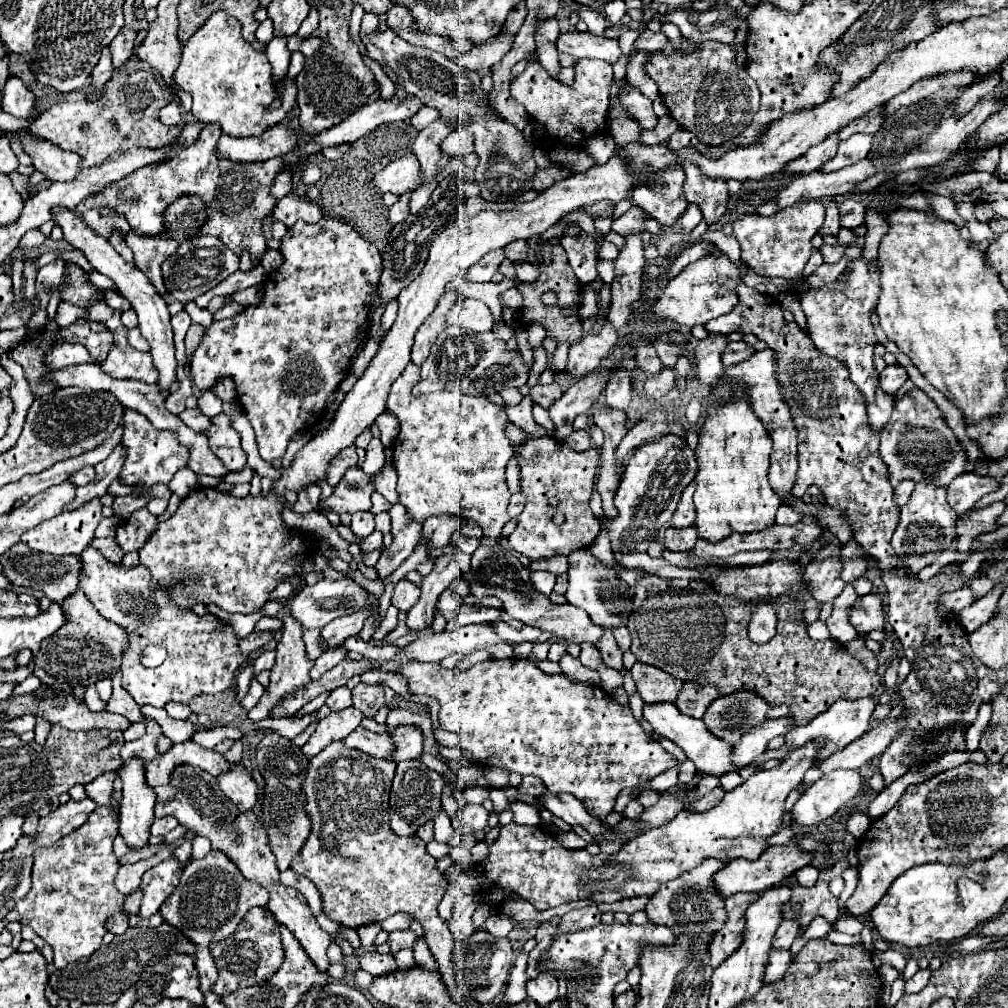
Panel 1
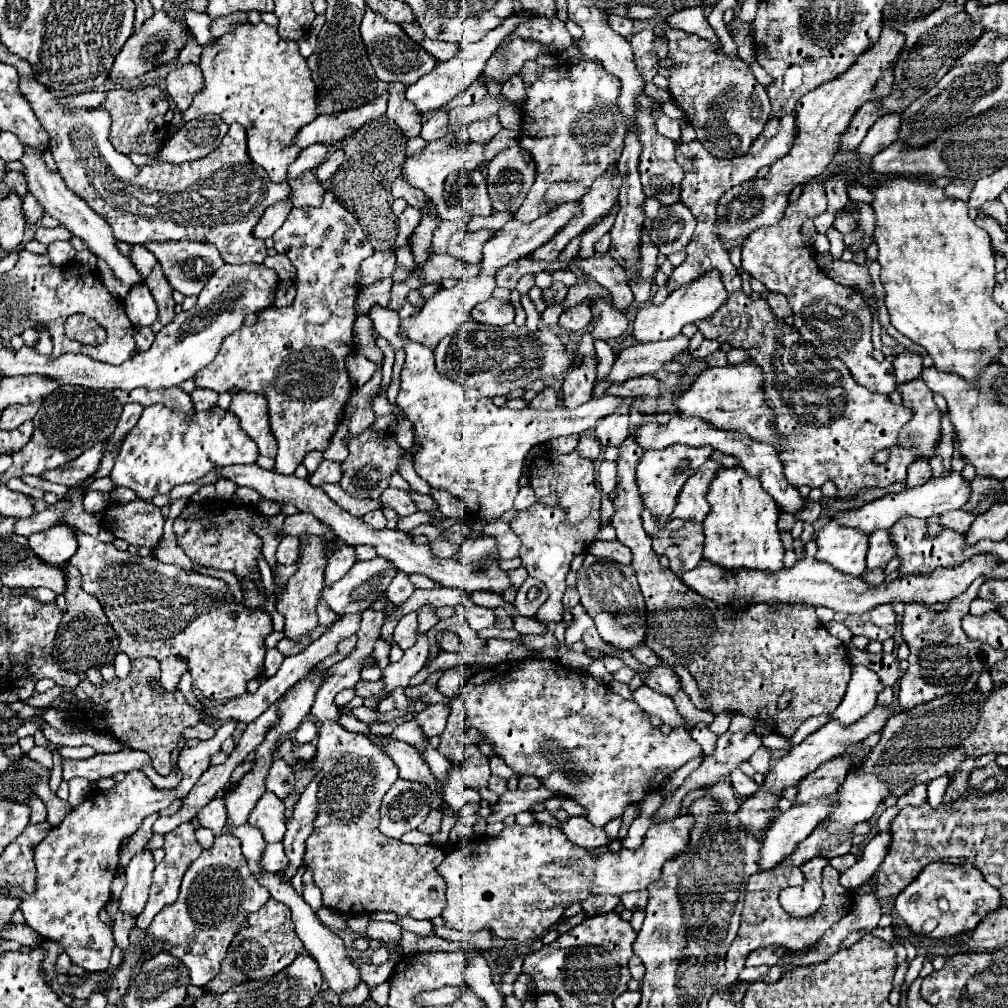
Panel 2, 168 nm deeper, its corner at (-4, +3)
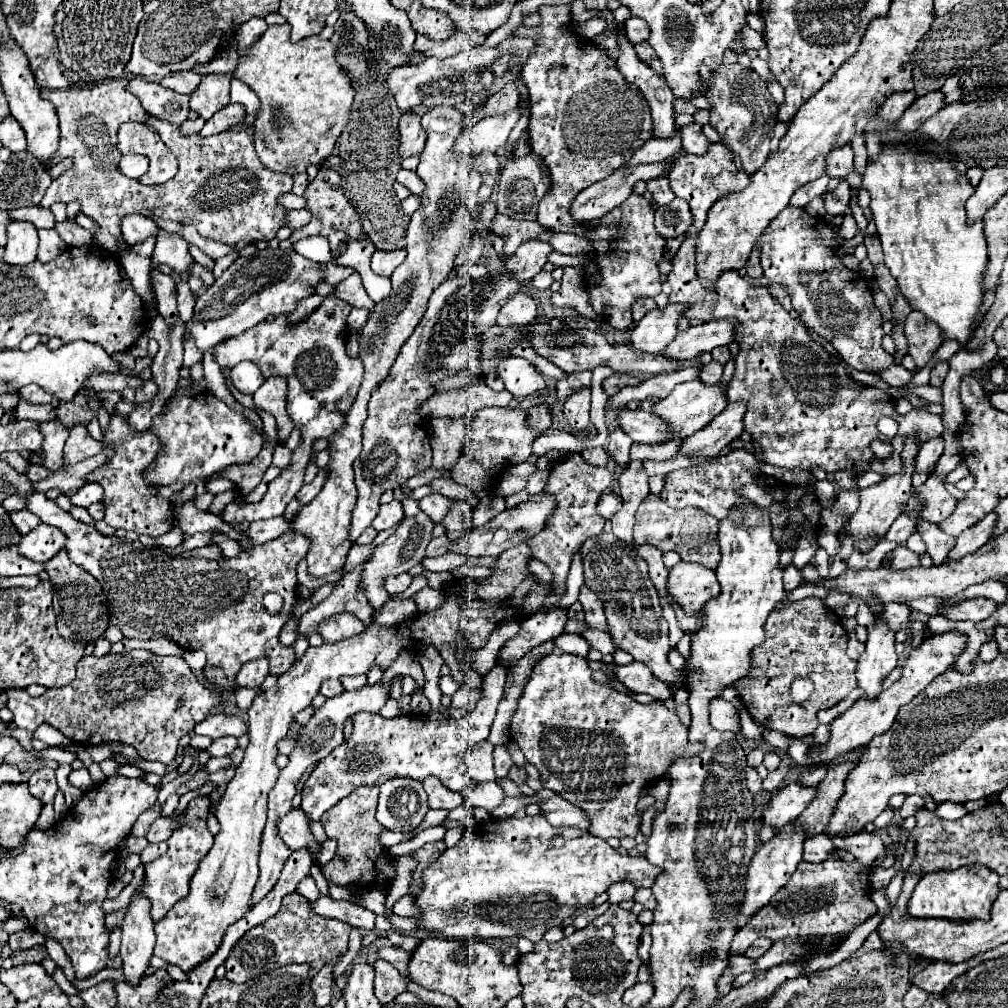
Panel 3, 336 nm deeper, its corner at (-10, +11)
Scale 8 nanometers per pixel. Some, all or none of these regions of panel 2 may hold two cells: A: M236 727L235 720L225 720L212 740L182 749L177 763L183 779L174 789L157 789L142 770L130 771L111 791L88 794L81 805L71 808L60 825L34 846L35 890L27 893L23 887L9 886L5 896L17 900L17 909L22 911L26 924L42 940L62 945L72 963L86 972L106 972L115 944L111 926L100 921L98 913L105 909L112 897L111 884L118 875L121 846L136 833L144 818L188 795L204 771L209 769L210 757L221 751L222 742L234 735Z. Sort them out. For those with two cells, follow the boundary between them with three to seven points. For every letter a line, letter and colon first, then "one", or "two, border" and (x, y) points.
A: one

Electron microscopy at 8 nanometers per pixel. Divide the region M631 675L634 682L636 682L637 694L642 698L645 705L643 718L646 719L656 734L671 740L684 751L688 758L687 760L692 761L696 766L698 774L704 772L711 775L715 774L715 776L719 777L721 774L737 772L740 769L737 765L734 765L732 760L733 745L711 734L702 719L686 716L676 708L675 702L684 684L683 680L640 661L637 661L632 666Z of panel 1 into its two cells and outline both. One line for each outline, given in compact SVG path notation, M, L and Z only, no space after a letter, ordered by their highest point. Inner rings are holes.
M637 661L631 669L637 694L646 704L675 703L680 689L684 684L683 680L668 675L664 670Z
M675 703L646 704L643 709L643 718L646 719L656 734L660 734L660 736L671 740L684 751L684 754L688 758L687 760L692 761L694 766L696 766L698 774L704 772L711 775L715 774L715 776L719 777L721 774L737 772L740 769L737 765L734 765L734 761L732 760L733 745L711 734L702 719L682 714L676 708Z

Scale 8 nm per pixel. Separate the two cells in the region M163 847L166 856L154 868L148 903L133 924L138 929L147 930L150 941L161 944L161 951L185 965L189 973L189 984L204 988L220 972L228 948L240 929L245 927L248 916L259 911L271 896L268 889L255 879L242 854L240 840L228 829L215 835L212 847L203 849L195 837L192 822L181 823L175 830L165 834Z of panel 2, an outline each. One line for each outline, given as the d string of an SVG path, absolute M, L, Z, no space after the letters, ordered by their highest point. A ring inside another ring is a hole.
M192 822L181 823L175 830L165 834L163 847L166 856L164 860L158 863L156 868L154 868L152 886L150 888L150 896L146 908L144 908L144 912L137 917L137 920L133 921L133 924L135 924L138 929L148 930L154 917L156 917L164 907L172 905L172 903L177 901L181 881L186 870L203 851L203 847L200 846L200 843L198 843L195 837L195 827L193 827Z
M228 829L215 835L212 847L203 849L186 870L177 901L154 917L147 930L153 943L180 960L189 973L189 984L205 987L220 972L230 944L245 927L248 916L270 899L268 889L260 885L244 858L240 840Z

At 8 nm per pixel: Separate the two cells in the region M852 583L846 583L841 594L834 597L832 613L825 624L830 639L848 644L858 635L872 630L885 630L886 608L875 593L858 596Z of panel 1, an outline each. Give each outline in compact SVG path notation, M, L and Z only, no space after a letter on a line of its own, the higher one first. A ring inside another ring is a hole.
M846 583L841 594L834 597L834 601L831 601L833 604L832 613L825 621L830 639L839 642L839 644L848 644L859 635L848 621L850 608L859 597L854 589L852 583Z
M875 593L859 596L850 608L848 621L859 635L872 630L885 630L886 608Z

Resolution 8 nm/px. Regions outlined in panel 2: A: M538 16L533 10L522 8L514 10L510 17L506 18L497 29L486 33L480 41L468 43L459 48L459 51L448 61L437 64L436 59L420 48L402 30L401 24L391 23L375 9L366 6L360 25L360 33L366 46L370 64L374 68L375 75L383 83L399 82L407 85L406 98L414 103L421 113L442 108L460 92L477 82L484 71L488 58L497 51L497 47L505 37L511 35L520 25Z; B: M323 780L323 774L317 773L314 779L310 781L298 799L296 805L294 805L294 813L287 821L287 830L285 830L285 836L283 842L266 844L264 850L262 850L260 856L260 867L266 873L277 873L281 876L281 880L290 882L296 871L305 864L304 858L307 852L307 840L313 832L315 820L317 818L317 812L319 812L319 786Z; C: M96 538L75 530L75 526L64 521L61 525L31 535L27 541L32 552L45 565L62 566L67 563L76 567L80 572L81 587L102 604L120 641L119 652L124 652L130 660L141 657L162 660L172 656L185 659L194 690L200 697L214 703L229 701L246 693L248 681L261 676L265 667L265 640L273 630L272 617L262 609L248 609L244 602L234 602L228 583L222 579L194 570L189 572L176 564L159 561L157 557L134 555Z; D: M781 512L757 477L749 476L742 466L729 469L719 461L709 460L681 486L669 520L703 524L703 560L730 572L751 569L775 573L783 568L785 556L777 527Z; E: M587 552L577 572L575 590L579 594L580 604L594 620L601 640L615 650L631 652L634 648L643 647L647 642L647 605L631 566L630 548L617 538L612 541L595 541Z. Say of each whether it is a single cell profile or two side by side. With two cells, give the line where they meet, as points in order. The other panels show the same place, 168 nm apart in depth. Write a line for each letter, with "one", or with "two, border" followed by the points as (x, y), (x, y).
A: two, border (436, 63), (427, 73), (407, 86)
B: two, border (283, 842), (283, 851), (288, 859), (288, 864), (279, 872)
C: two, border (75, 530), (73, 535), (76, 540), (76, 549), (67, 562)
D: two, border (723, 466), (711, 481), (705, 495), (710, 510), (703, 519), (703, 523)
E: two, border (588, 553), (595, 556), (608, 556), (618, 564), (630, 566)

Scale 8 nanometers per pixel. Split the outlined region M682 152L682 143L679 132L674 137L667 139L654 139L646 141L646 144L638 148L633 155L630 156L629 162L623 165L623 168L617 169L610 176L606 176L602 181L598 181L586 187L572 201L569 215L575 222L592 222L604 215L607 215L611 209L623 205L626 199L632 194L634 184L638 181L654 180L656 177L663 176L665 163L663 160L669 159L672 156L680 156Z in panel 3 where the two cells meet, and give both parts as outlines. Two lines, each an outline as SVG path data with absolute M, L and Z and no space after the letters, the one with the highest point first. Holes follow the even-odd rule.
M679 132L674 137L667 139L654 139L646 141L646 144L638 148L633 155L630 156L629 162L623 165L623 168L632 165L647 165L652 163L663 162L672 156L680 156L682 152L682 143Z
M664 162L619 168L578 193L572 201L569 215L575 222L592 222L604 217L611 209L624 204L635 183L661 177L664 170Z

